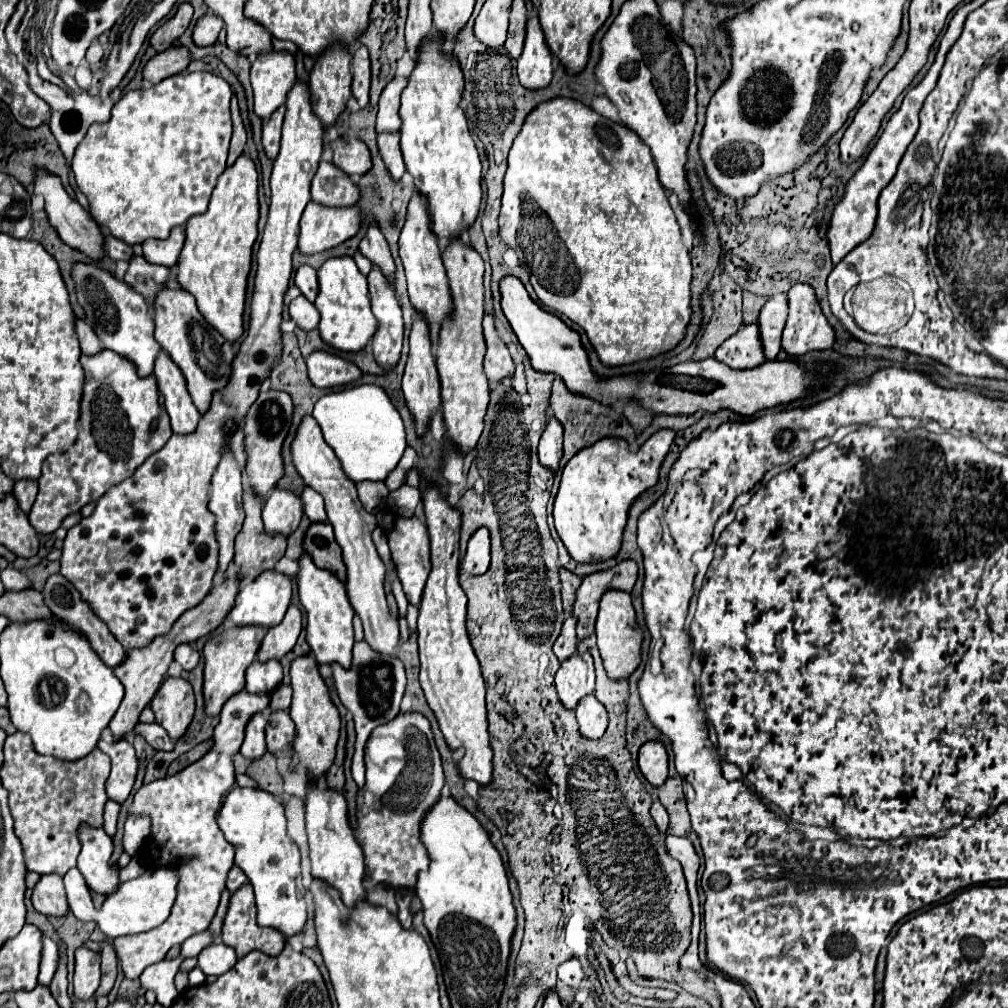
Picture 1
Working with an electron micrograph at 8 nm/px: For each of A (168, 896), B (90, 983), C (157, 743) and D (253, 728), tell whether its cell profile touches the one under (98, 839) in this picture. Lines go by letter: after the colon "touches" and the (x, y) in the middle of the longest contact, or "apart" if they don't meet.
A: touches (114, 891)
B: apart
C: apart
D: apart

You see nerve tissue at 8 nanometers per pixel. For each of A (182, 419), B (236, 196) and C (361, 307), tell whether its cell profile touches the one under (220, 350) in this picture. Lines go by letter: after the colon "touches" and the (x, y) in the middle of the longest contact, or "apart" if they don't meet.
A: touches (182, 378)
B: touches (203, 316)
C: apart

